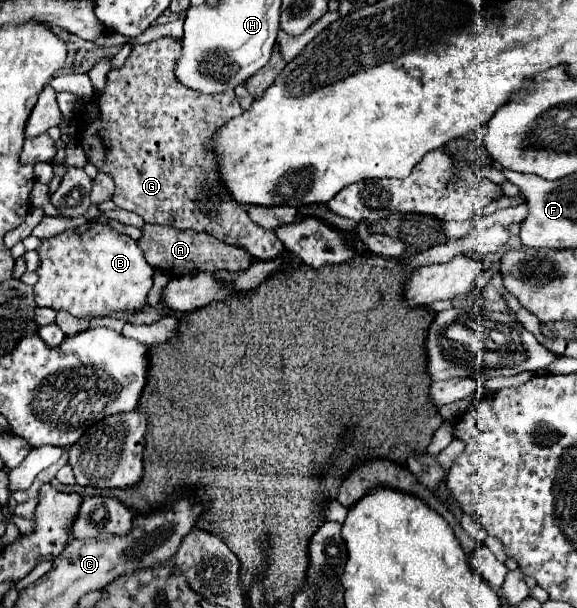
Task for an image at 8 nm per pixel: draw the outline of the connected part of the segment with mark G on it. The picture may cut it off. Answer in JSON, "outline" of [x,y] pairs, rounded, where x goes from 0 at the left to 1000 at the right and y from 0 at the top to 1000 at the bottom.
{"outline":[[[276,63],[262,72],[234,76],[217,109],[189,118],[182,151],[165,161],[175,188],[165,197],[144,201],[147,211],[133,214],[137,234],[154,266],[161,266],[172,283],[196,289],[196,332],[213,345],[241,352],[255,368],[289,368],[310,378],[359,382],[383,398],[425,408],[445,428],[477,428],[494,408],[490,398],[470,378],[452,378],[452,372],[435,365],[425,339],[414,339],[400,329],[376,289],[373,257],[352,240],[369,227],[380,207],[421,184],[411,158],[404,148],[393,148],[386,155],[345,155],[321,145],[300,122],[300,105],[310,89],[310,66],[300,63]]]}

